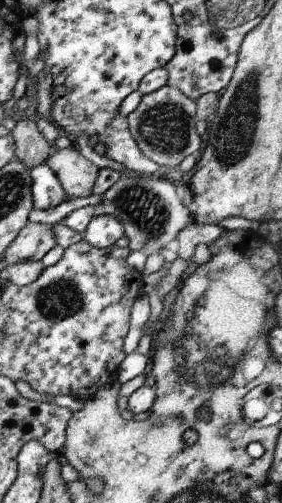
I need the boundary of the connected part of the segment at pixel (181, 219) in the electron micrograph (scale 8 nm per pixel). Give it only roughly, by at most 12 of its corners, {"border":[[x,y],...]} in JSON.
{"border":[[121,174],[95,206],[62,223],[98,216],[123,224],[131,252],[159,254],[193,223],[176,177]]}

